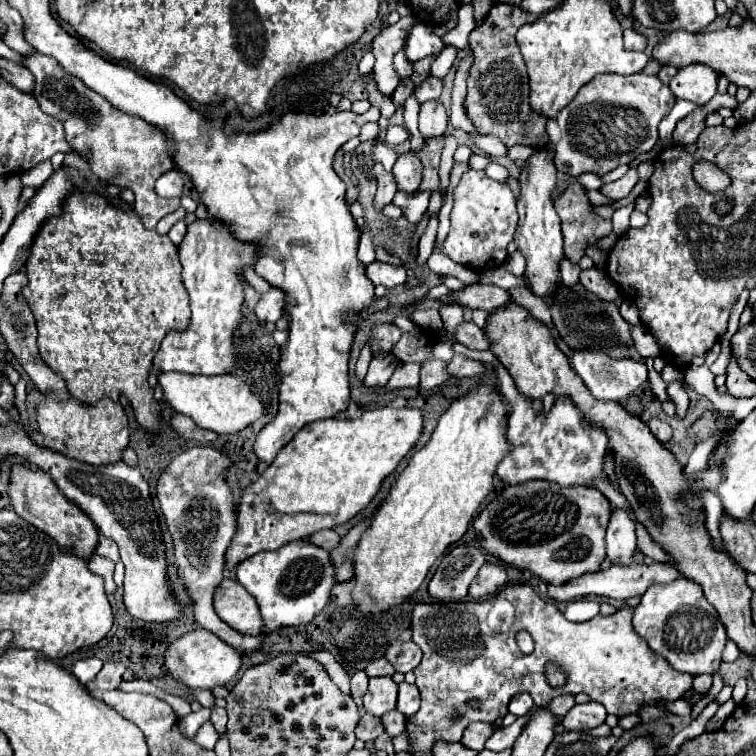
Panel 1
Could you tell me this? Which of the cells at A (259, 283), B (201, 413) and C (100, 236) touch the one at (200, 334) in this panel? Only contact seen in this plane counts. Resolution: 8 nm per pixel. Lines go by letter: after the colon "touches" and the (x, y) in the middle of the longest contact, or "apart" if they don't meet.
A: touches (243, 270)
B: touches (195, 373)
C: touches (188, 306)

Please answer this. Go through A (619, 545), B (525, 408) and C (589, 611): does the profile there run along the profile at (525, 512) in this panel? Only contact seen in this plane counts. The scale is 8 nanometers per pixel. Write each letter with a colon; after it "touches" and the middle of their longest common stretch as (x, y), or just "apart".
A: touches (604, 537)
B: touches (549, 481)
C: apart

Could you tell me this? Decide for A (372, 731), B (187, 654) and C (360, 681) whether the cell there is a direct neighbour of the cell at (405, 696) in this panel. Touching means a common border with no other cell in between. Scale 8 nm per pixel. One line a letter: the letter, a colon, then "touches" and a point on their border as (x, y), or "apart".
A: apart
B: apart
C: apart

